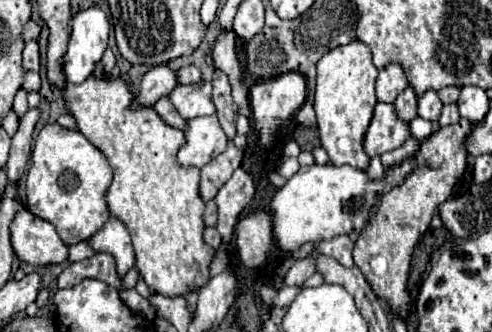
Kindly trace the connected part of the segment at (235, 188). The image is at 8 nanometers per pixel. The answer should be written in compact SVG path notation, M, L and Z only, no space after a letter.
M238 168L232 178L218 190L216 194L216 206L218 206L218 232L222 238L222 244L228 244L232 240L232 230L238 222L240 212L252 202L254 198L254 182L252 178Z

